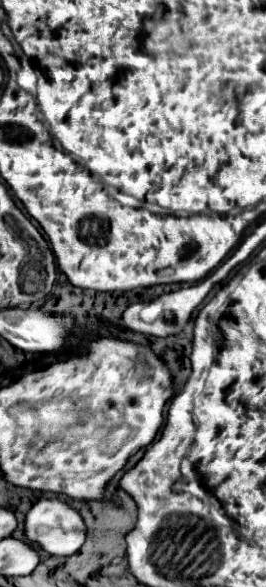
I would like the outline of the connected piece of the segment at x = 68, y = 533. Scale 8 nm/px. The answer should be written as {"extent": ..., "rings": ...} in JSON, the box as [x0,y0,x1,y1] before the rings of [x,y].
{"extent":[24,497,86,557],"rings":[[[50,497],[50,499],[40,499],[26,515],[24,521],[24,533],[32,543],[38,543],[46,553],[50,555],[58,555],[58,557],[68,557],[80,551],[80,547],[86,541],[86,523],[80,517],[80,513],[66,501],[66,499],[58,499],[58,497]]]}

